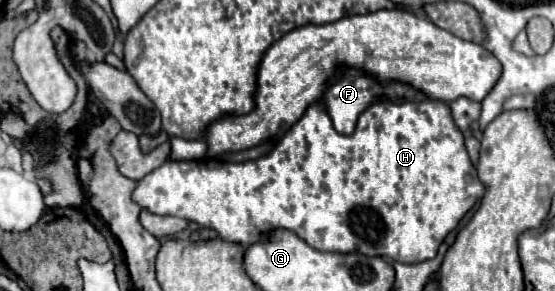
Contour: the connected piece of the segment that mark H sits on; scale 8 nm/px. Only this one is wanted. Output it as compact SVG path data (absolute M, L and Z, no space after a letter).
M425 100L425 102L375 102L371 104L357 120L357 128L351 136L339 134L333 128L331 118L327 116L325 108L321 104L311 104L303 118L279 140L279 144L267 154L261 156L257 160L251 162L241 162L241 164L231 164L225 160L211 160L211 158L203 158L203 160L191 160L191 162L181 162L181 160L167 160L163 166L155 168L151 174L147 174L143 180L139 180L139 184L135 186L131 200L151 212L151 214L159 214L159 216L179 216L191 222L197 222L199 226L207 226L213 228L223 240L227 242L235 242L235 244L253 244L257 240L263 240L261 234L273 230L273 228L287 228L291 232L295 232L301 240L305 240L309 246L313 246L319 252L355 252L355 254L363 254L363 256L383 256L389 260L397 260L403 264L421 264L425 260L431 260L437 256L437 250L441 246L441 242L445 240L445 236L455 230L459 226L459 222L463 220L463 216L475 206L475 202L483 196L483 184L479 184L477 172L467 156L465 144L463 144L463 134L457 130L457 126L453 124L451 118L451 110L447 104L439 102L439 100Z

